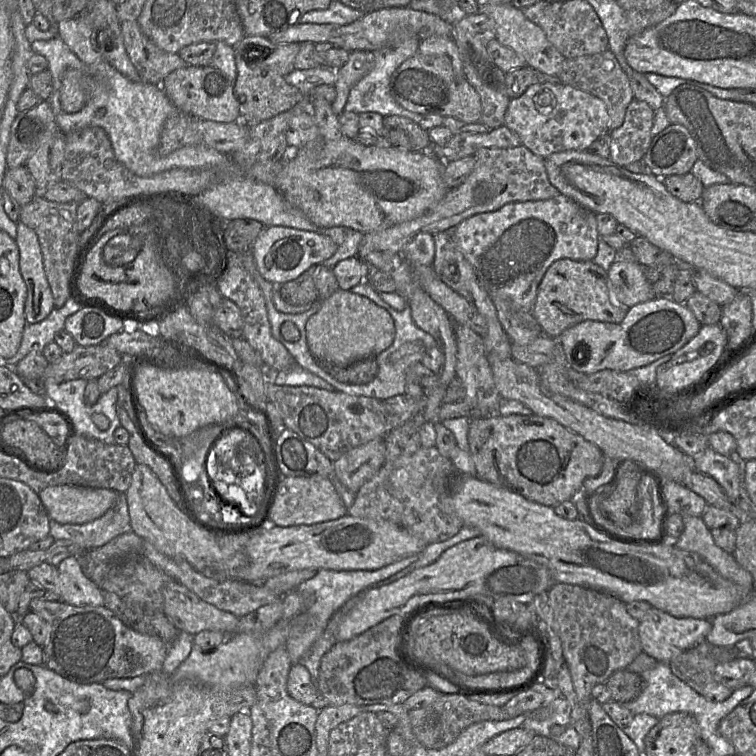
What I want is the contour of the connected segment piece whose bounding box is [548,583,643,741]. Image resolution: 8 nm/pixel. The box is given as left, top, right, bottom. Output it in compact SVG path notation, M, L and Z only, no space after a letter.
M555 583L548 590L549 605L557 624L574 689L587 715L575 722L575 730L582 737L591 737L592 726L588 703L596 684L605 683L616 671L624 670L642 651L639 621L626 610L625 603L610 594L573 584Z

